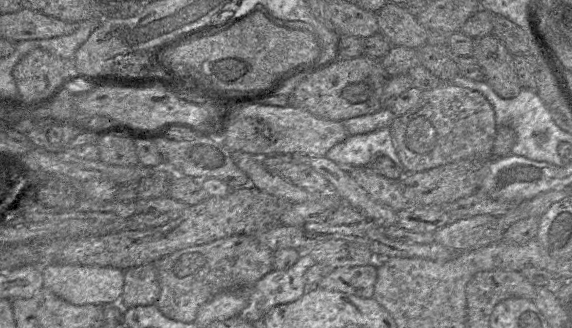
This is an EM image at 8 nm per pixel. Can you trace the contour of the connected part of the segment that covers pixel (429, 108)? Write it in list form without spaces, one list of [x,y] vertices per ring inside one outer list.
[[[450,82],[423,90],[416,106],[396,116],[390,126],[395,150],[406,173],[418,173],[464,159],[488,160],[492,157],[497,124],[490,102],[478,91],[473,91]]]

